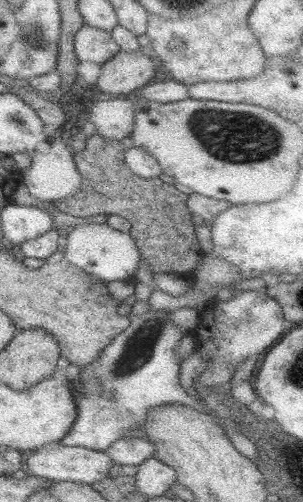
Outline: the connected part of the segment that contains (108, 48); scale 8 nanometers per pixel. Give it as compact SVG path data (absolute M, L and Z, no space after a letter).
M84 25L75 36L75 55L80 62L90 61L100 65L115 57L121 47L113 41L110 32Z

